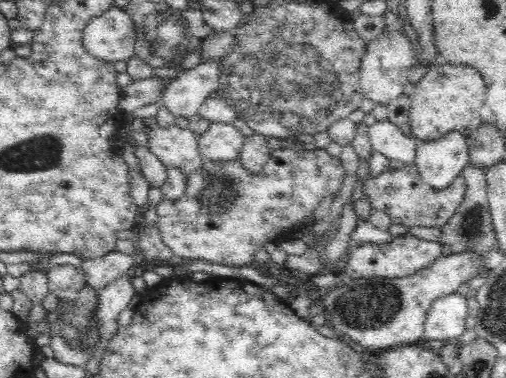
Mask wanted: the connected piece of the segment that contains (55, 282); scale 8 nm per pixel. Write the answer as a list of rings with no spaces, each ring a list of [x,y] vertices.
[[[73,265],[55,266],[46,271],[48,288],[60,301],[73,301],[79,297],[85,287],[86,279],[83,270]]]

